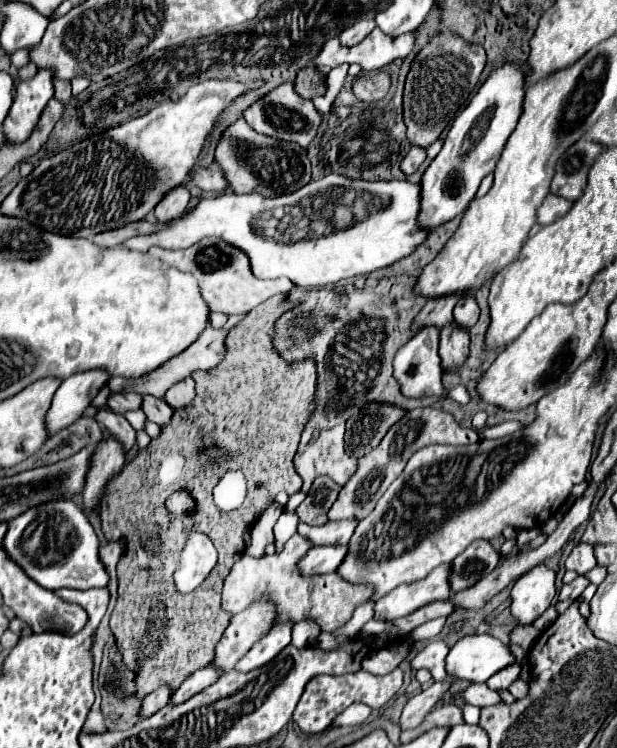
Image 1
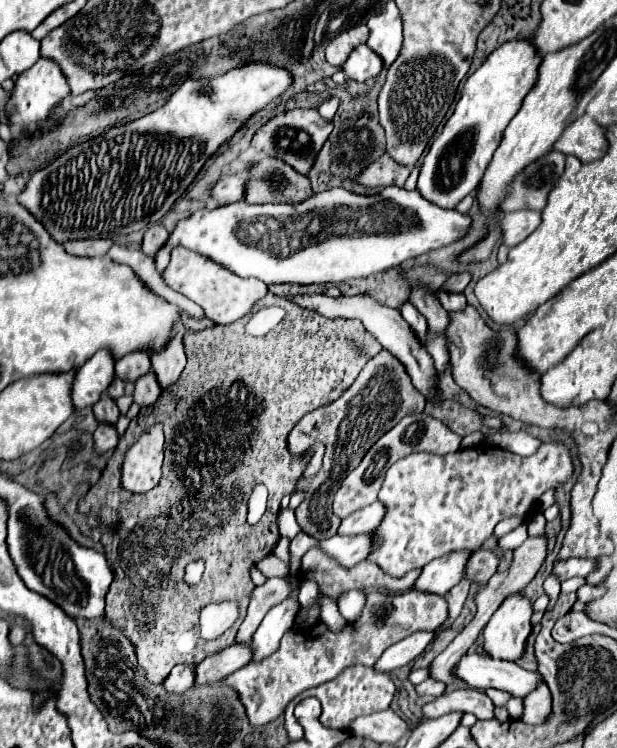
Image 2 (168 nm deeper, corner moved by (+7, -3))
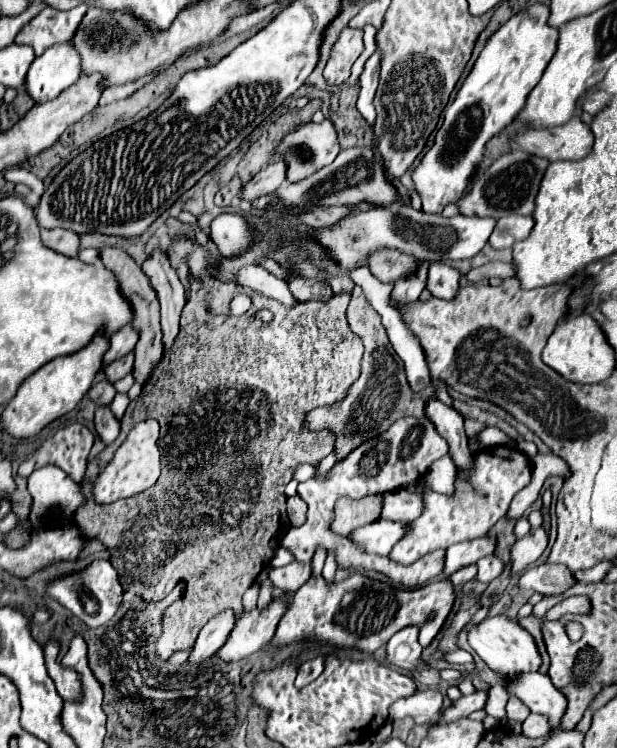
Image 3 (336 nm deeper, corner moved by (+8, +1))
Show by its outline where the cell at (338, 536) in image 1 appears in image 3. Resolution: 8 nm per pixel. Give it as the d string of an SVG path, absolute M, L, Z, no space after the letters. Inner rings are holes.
M406 490L388 492L388 494L384 494L384 500L386 500L386 508L382 510L382 518L386 518L386 520L412 522L424 510L422 496L406 492Z

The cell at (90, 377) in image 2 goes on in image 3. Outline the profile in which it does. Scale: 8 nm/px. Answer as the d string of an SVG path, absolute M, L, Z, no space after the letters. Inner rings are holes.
M126 324L120 330L112 332L110 348L104 356L104 366L110 364L110 360L116 360L118 356L126 356L126 352L132 352L136 342L138 342L138 330L134 330L132 324Z

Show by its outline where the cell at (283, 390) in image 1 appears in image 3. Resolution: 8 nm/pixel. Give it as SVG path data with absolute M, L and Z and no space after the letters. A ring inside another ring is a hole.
M188 274L188 282L190 282L190 298L186 300L186 304L182 308L182 314L180 314L180 332L178 332L174 344L168 350L162 352L162 358L154 366L154 370L150 372L150 376L148 376L148 380L144 384L142 394L136 400L130 402L124 418L120 420L122 422L120 436L112 444L108 444L96 458L88 460L88 474L86 476L88 478L94 478L104 468L104 464L108 464L112 460L114 452L124 442L124 438L128 436L130 428L134 428L138 422L142 422L146 418L154 418L160 424L158 446L160 446L160 452L162 452L162 474L160 474L160 478L156 480L154 486L146 488L138 496L132 496L132 498L126 498L126 500L118 500L118 504L108 504L108 506L94 504L92 502L92 496L88 492L88 486L82 484L82 492L86 494L88 502L74 516L78 528L84 532L86 538L98 538L108 548L110 562L116 568L116 572L120 576L120 582L124 584L122 588L126 588L126 592L134 592L134 594L138 594L138 596L142 596L146 600L162 600L166 594L172 592L172 588L176 584L184 582L182 596L178 598L178 602L174 602L172 606L168 606L168 610L164 612L164 618L162 618L164 634L162 634L162 640L156 646L156 652L158 652L160 658L170 658L174 652L184 650L184 648L190 648L194 644L196 636L198 636L198 628L202 628L202 624L206 624L206 620L210 620L210 616L214 616L214 614L218 614L218 612L222 612L226 608L234 608L238 612L238 616L242 616L242 594L252 586L252 582L256 580L256 576L270 564L276 548L282 542L282 536L290 528L290 522L286 522L286 494L284 494L284 486L292 480L296 466L300 466L300 464L318 466L320 460L326 458L334 450L334 442L336 442L334 432L332 430L306 430L304 428L304 418L314 408L332 406L332 404L336 404L336 402L340 402L340 400L346 398L350 386L360 376L360 362L362 362L362 354L364 354L362 340L358 340L358 336L354 336L354 332L350 332L348 320L346 320L346 308L348 308L348 302L350 302L350 292L334 294L326 302L298 302L296 306L288 308L288 306L282 306L280 302L276 302L272 298L266 298L266 296L254 292L254 290L248 290L248 288L238 286L234 282L220 282L220 280L214 280L212 276L198 278L198 276ZM236 294L248 294L252 298L252 302L254 302L252 308L244 316L230 316L228 314L228 304L230 304L230 300ZM258 310L270 310L270 312L274 312L274 320L272 322L262 322L256 316ZM210 314L224 314L226 316L224 324L216 332L210 332L204 326L204 322L206 322L206 318Z

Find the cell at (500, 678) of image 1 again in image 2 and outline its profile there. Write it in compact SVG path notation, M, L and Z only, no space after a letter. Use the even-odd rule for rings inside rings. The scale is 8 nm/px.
M487 688L487 690L485 690L485 694L493 700L493 704L495 704L495 706L505 706L505 704L507 704L507 700L511 698L511 694L509 694L509 692L495 690L495 688Z

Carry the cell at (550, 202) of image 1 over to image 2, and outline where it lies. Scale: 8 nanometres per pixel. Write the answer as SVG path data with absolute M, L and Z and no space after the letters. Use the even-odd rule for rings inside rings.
M517 210L503 218L503 242L515 246L525 240L541 224L541 212L537 210Z

